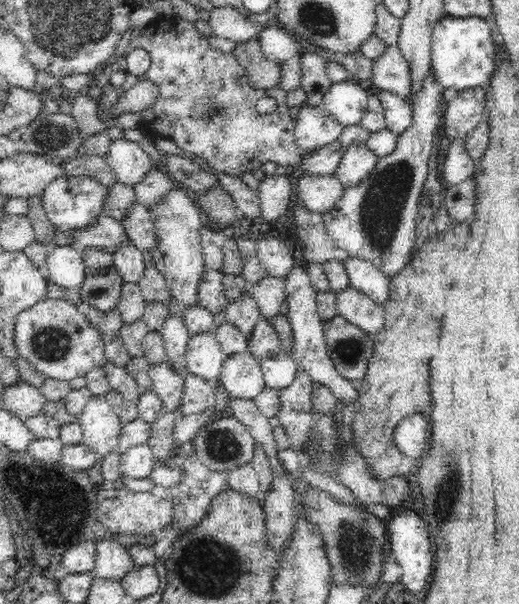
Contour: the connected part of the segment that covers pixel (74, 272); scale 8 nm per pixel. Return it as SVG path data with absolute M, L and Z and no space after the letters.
M71 246L50 247L47 260L51 281L66 289L80 289L86 275L86 266L80 252Z

